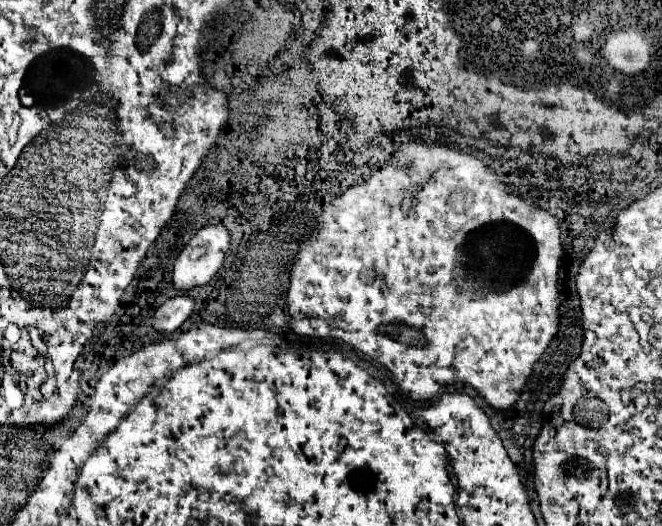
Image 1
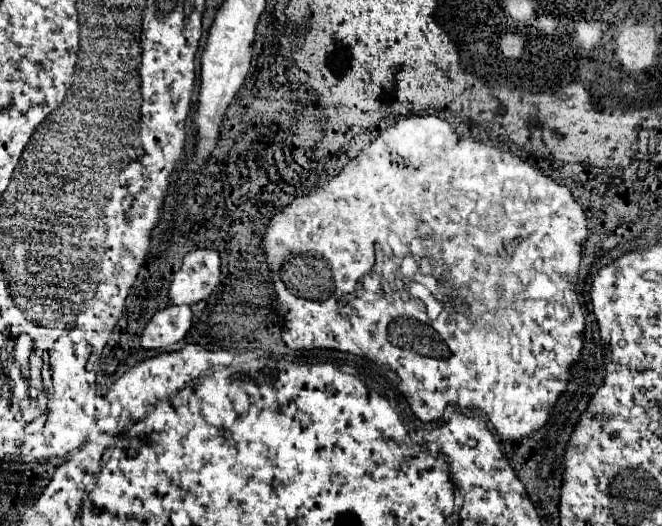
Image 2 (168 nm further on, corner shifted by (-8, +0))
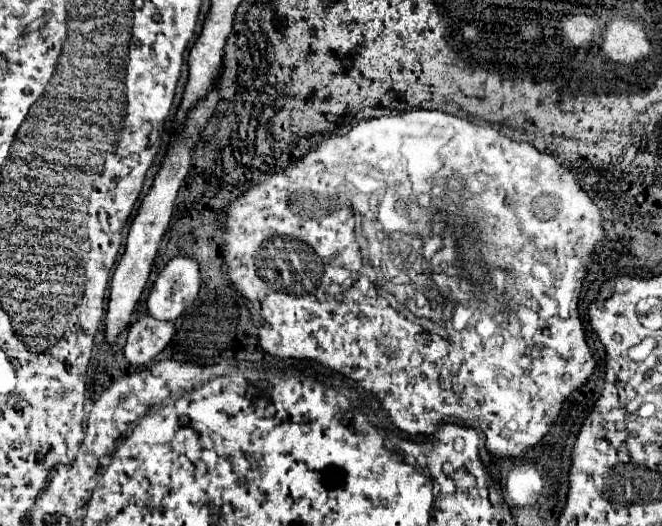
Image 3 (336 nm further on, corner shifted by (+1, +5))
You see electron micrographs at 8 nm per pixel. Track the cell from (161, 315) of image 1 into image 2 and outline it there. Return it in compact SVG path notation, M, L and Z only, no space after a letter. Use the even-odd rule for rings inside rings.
M168 306L152 316L144 334L142 348L146 350L168 350L174 342L182 340L192 326L190 306Z

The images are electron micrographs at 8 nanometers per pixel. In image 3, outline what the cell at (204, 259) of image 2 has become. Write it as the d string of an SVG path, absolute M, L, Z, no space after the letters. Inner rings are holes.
M173 257L155 279L147 297L147 311L159 321L175 321L199 293L201 277L197 261Z

